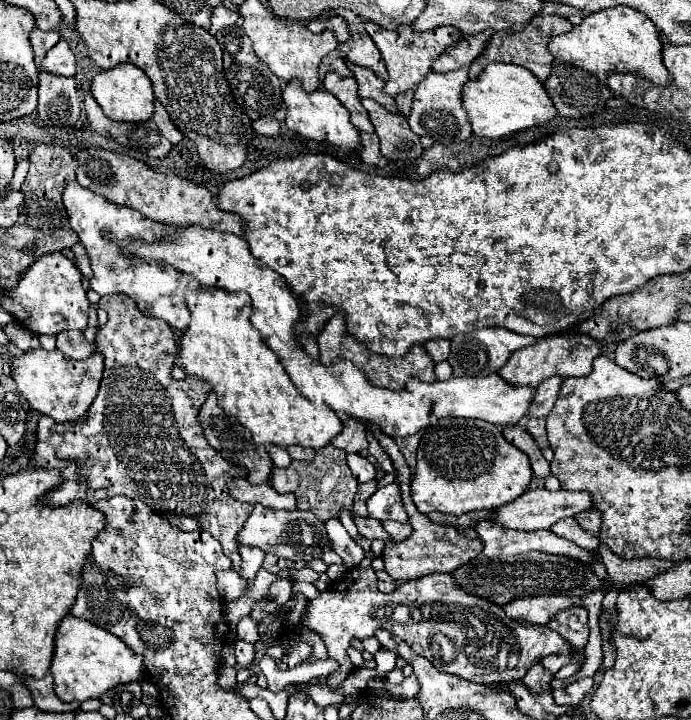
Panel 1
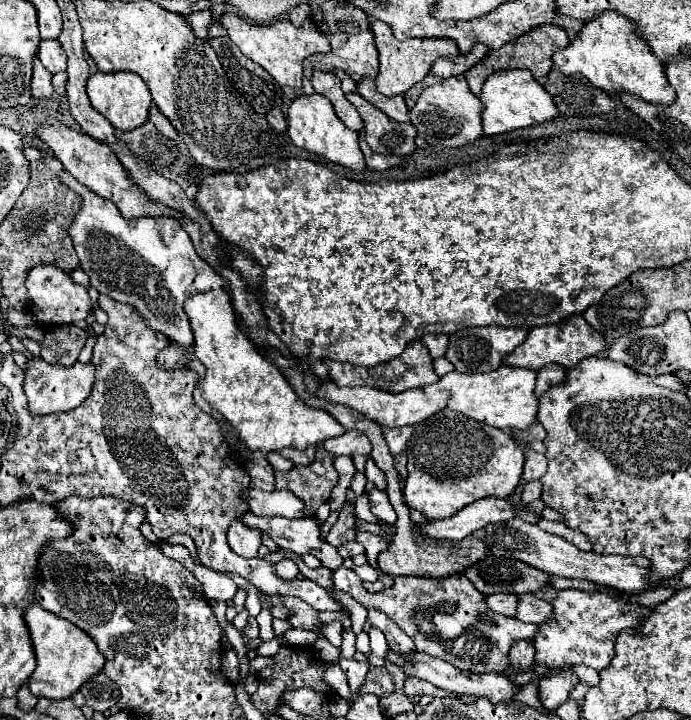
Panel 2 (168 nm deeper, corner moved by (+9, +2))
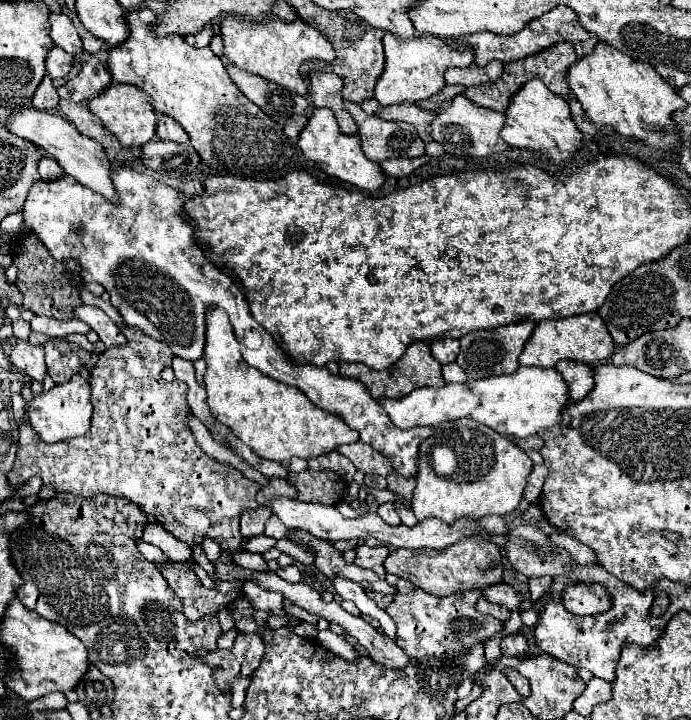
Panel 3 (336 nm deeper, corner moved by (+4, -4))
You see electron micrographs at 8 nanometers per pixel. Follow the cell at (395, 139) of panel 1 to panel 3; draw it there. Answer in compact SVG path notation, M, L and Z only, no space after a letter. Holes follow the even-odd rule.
M345 100L343 106L357 124L357 136L361 138L361 148L369 160L383 162L389 158L415 158L425 154L425 144L415 126L369 116L355 102Z

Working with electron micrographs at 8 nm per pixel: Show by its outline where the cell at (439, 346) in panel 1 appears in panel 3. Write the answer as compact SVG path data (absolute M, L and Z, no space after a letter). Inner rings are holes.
M437 338L437 340L431 342L431 352L433 352L435 360L439 360L439 364L455 362L455 358L459 354L459 340Z

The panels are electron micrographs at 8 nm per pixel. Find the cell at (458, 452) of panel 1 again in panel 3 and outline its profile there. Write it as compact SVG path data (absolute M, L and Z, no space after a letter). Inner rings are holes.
M471 418L445 422L439 424L433 436L419 448L417 488L413 492L411 510L417 520L439 518L445 524L455 524L459 518L479 520L489 514L505 516L519 508L531 470L531 458L485 424ZM439 452L449 452L449 460L447 454L445 458L437 458Z

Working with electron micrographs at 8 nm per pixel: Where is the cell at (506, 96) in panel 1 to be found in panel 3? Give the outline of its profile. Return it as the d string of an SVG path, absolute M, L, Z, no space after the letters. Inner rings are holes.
M539 78L529 80L511 100L507 112L507 124L503 126L503 140L513 146L513 148L521 148L521 150L531 150L531 152L539 152L543 158L547 158L551 164L567 164L573 160L575 152L581 150L581 132L575 126L571 112L569 112L569 104L565 98L553 94Z

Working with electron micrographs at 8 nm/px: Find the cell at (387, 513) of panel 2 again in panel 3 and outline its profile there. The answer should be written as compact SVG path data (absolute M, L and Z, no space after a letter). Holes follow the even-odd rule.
M381 504L381 506L377 508L377 514L379 514L387 524L391 524L391 526L399 526L399 524L401 524L401 520L399 520L393 504Z

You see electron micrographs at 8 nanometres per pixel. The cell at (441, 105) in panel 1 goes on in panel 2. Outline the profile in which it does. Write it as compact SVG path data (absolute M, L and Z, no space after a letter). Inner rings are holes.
M450 76L440 84L428 86L420 92L416 106L410 110L410 122L416 126L418 136L428 144L440 146L462 146L482 136L482 122L480 122L482 102L470 92L466 78Z

